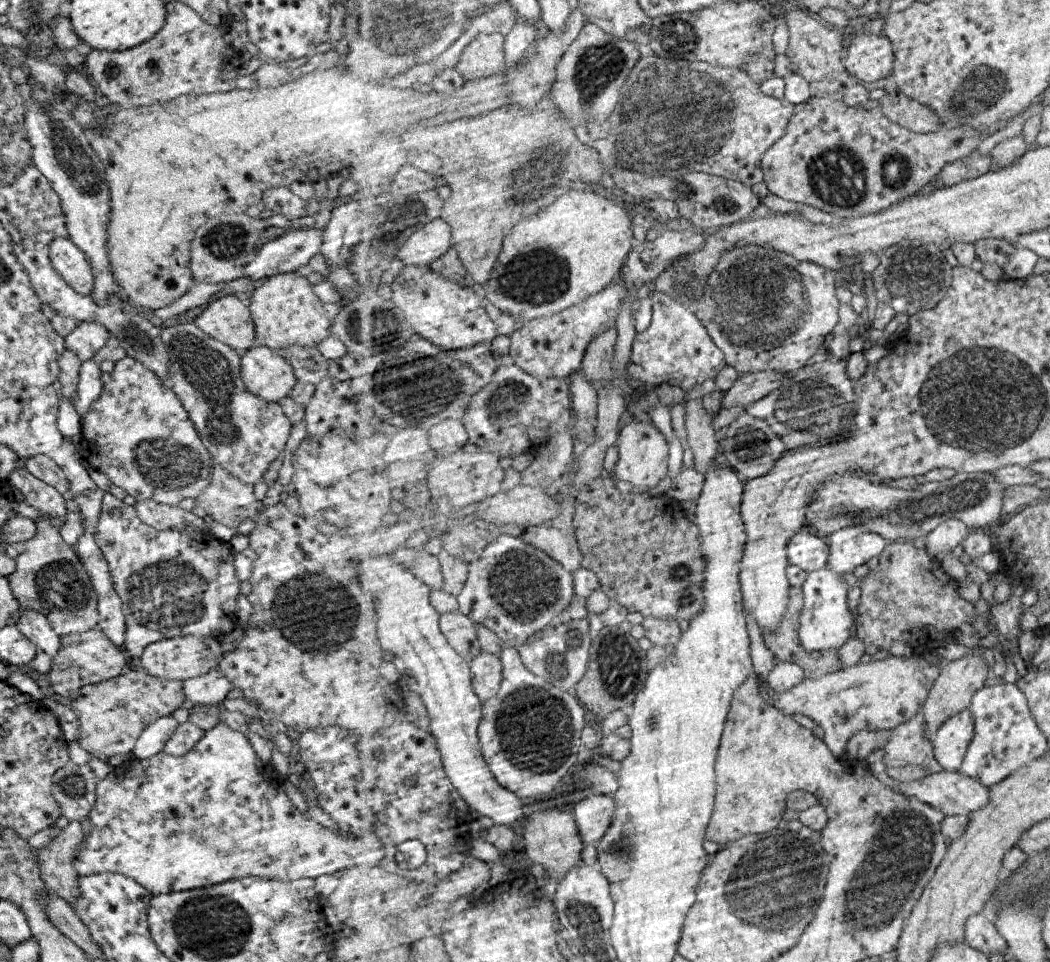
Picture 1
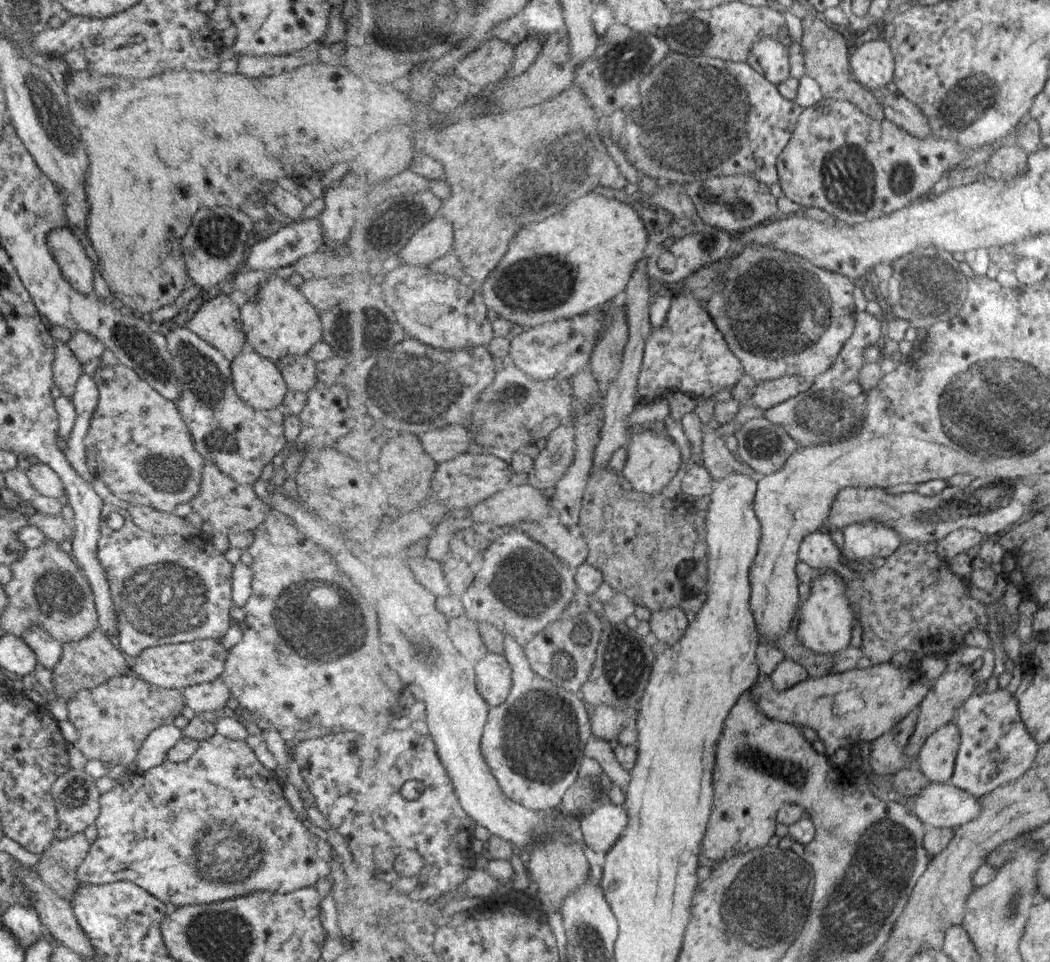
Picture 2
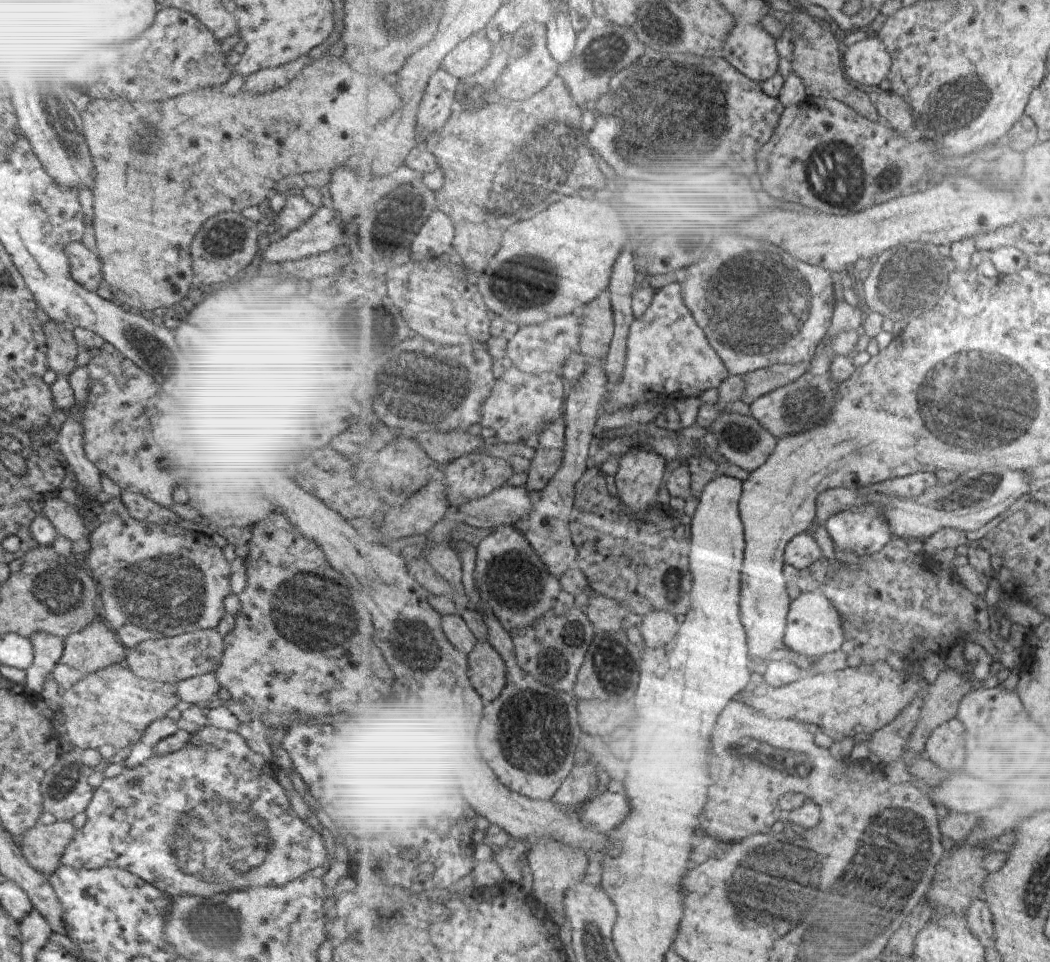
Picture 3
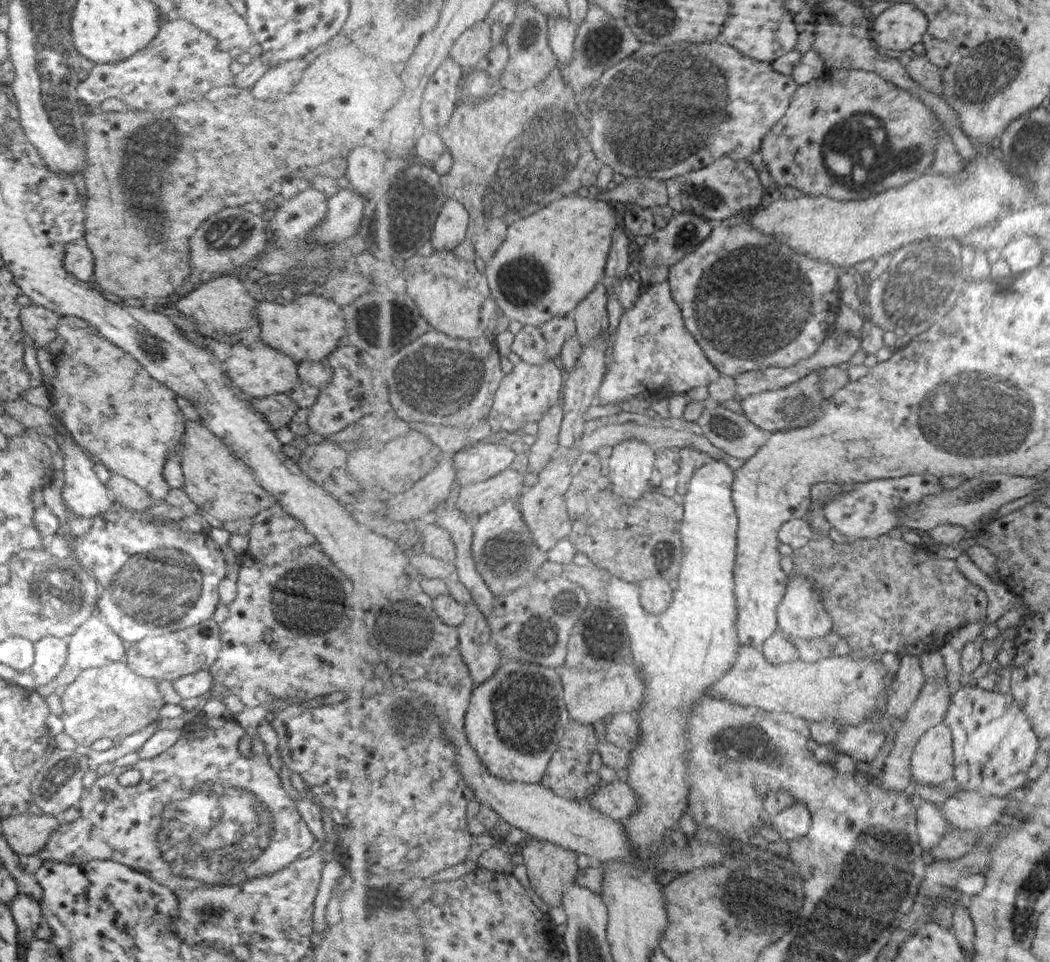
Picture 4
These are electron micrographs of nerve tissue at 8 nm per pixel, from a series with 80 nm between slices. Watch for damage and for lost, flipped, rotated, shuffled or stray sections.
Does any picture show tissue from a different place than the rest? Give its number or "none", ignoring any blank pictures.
none

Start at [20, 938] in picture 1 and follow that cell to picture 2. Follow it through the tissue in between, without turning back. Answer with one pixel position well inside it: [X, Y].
[21, 922]

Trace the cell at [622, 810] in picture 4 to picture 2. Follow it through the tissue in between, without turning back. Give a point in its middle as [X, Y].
[602, 829]

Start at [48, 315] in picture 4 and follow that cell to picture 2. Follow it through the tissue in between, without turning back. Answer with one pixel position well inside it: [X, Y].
[65, 369]

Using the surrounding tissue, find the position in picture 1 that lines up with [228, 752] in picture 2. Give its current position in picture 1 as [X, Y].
[224, 743]

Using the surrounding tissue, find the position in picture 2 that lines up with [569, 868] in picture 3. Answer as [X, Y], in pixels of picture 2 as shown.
[570, 883]

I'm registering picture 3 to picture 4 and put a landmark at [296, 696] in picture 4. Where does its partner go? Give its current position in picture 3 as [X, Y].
[303, 708]

